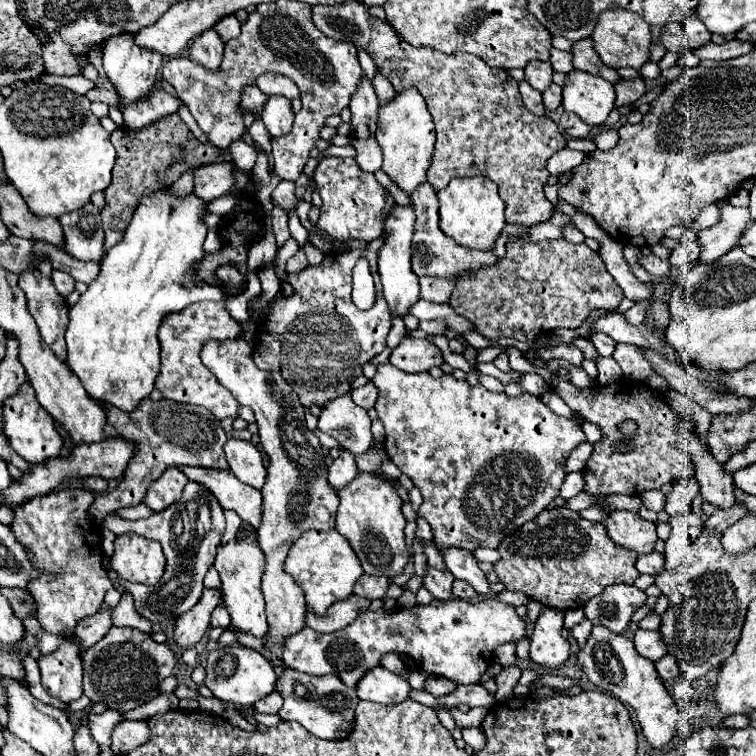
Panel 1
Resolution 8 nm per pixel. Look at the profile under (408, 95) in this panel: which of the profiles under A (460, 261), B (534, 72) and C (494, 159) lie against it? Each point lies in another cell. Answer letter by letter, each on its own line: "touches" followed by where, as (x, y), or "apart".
A: touches (418, 186)
B: apart
C: touches (432, 119)

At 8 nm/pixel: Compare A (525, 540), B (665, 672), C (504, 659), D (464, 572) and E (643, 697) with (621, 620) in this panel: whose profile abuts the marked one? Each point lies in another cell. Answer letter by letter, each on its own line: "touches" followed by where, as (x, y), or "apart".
A: touches (604, 588)
B: apart
C: apart
D: apart
E: touches (608, 628)

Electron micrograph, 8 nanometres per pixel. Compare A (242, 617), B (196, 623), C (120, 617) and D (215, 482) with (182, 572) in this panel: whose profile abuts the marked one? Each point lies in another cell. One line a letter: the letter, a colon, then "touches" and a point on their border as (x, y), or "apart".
A: touches (215, 555)
B: touches (192, 606)
C: touches (134, 608)
D: touches (209, 492)

